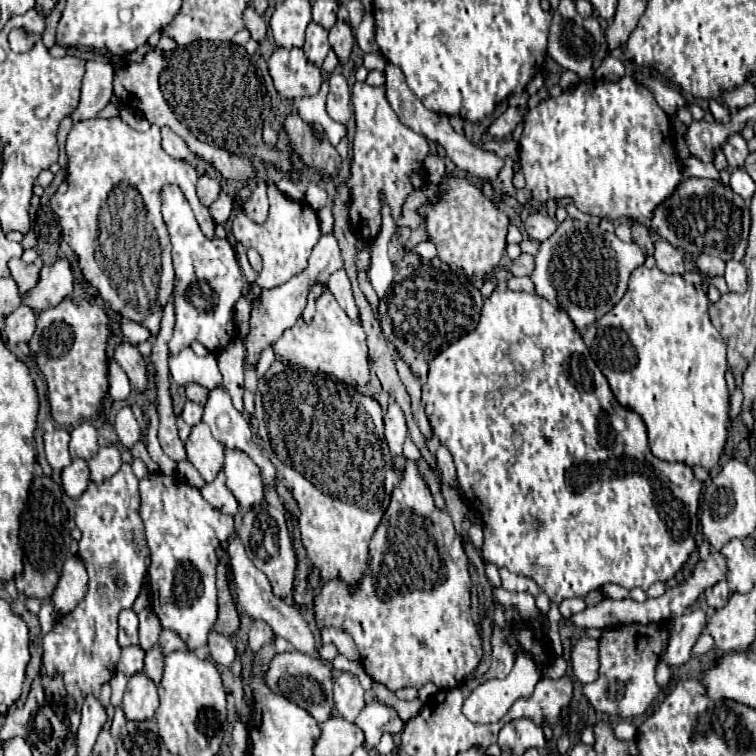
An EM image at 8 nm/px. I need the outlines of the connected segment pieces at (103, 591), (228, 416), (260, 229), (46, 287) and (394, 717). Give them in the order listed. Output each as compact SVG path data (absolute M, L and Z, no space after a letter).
M123 464L121 470L107 478L105 482L91 482L87 490L77 498L75 524L81 530L79 540L79 556L83 558L89 574L89 590L87 596L77 604L75 610L63 614L53 630L43 636L43 670L47 676L61 676L67 696L75 702L75 708L81 710L87 696L99 696L103 684L107 684L115 676L117 658L121 646L117 644L117 614L123 608L131 608L149 568L149 548L145 542L145 530L139 516L139 480L131 472L129 464Z
M213 388L207 394L207 400L203 404L203 422L209 424L213 436L225 448L237 448L255 460L255 464L261 468L265 488L271 488L275 484L275 466L261 454L261 448L253 440L251 424L241 412L233 408L231 398L229 394L225 394L225 390Z
M253 180L253 182L247 182L239 190L239 206L237 206L237 210L233 214L233 220L231 220L231 232L233 232L237 242L241 242L243 246L255 248L261 254L263 270L257 276L257 284L261 288L275 288L275 286L287 282L289 278L293 278L295 274L305 270L307 258L309 258L313 246L317 244L317 240L321 236L321 232L319 232L319 218L317 218L317 212L309 204L285 198L277 190L275 182L267 180L269 214L267 214L267 220L263 224L257 224L243 210L243 202L249 200L249 196L253 194L255 188L257 188L257 182Z
M59 258L53 266L43 266L37 286L23 294L23 304L35 312L43 312L47 308L57 306L63 298L73 292L73 272L67 258Z
M381 702L367 704L361 710L355 724L363 730L365 748L369 748L369 750L373 750L379 744L379 738L381 738L383 732L389 730L391 734L397 734L405 726L405 722L399 718L399 714L391 706L385 706Z

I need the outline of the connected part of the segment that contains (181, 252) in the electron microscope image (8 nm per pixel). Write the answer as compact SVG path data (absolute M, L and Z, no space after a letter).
M167 184L161 192L163 220L171 234L173 264L175 264L175 330L169 342L171 354L189 348L191 342L201 342L211 352L221 352L235 336L235 302L243 294L245 278L237 264L235 248L229 240L207 238L189 206L185 196L175 184Z

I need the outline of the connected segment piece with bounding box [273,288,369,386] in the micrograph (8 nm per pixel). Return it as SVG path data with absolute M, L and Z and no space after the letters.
M327 288L315 300L315 316L311 318L311 322L299 318L293 328L285 330L285 334L273 344L273 348L277 356L309 372L321 372L351 386L365 386L369 382L367 340L361 320L351 320Z

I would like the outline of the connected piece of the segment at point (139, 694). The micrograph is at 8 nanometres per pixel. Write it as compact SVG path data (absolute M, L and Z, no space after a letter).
M137 672L129 678L127 692L123 696L123 712L127 720L151 720L155 710L159 706L157 698L157 686L151 678L147 678L143 672Z

